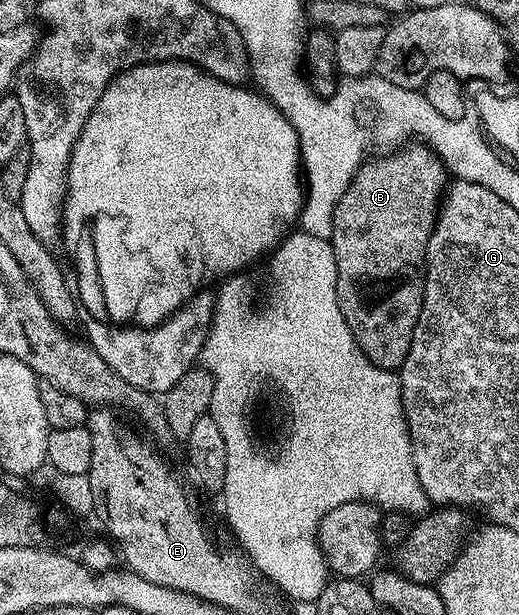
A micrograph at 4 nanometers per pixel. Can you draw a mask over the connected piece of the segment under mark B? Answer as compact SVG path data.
M406 145L398 150L382 153L366 161L366 163L357 170L355 177L351 181L351 185L347 185L343 197L335 205L331 242L334 251L335 265L338 271L337 300L339 301L339 309L347 321L347 325L351 329L351 333L359 345L359 349L376 367L382 367L388 371L397 371L404 365L407 353L411 349L415 325L419 321L419 313L421 312L421 299L425 295L425 272L423 270L425 266L425 250L427 249L427 241L433 232L433 226L437 223L437 213L445 194L446 186L447 172L444 163L442 163L437 154L435 154L430 147L424 145Z

